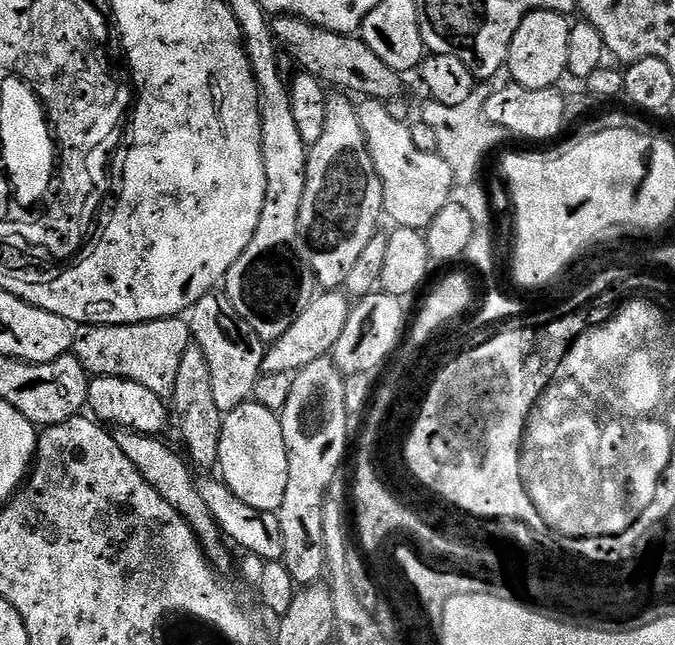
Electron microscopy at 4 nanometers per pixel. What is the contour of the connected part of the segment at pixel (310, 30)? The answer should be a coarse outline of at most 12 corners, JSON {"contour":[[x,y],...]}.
{"contour":[[272,20],[305,73],[360,98],[399,100],[401,73],[359,35]]}

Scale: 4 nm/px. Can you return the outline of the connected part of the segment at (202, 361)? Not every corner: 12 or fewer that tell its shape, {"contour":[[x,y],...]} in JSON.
{"contour":[[195,342],[170,397],[197,468],[217,467],[225,413]]}

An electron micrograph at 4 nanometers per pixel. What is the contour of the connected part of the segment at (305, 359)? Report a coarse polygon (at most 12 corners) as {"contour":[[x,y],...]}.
{"contour":[[321,291],[282,338],[267,345],[264,372],[295,374],[325,359],[352,307]]}

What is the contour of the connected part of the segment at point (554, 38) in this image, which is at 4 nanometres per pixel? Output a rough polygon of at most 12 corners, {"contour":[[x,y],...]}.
{"contour":[[529,12],[514,30],[506,72],[530,90],[568,71],[572,24]]}

